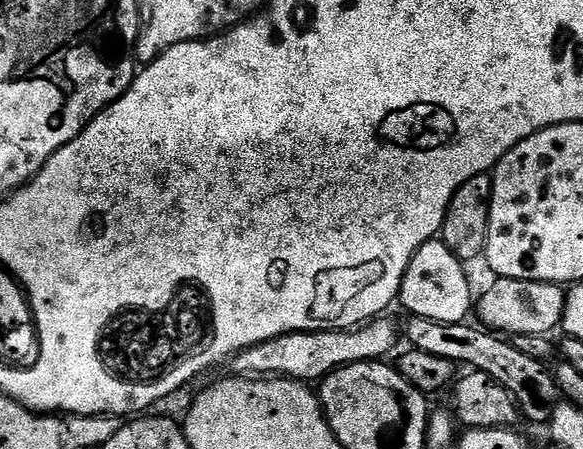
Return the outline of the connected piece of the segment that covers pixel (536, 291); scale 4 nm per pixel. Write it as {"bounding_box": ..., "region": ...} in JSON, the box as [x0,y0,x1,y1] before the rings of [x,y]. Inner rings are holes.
{"bounding_box":[476,278,567,338],"region":[[[498,278],[493,282],[495,284],[479,300],[478,297],[476,300],[476,316],[478,312],[479,318],[483,320],[481,323],[487,329],[498,334],[505,334],[510,338],[516,336],[549,337],[550,331],[561,325],[567,294],[567,289],[563,285],[516,278],[507,280]]]}

